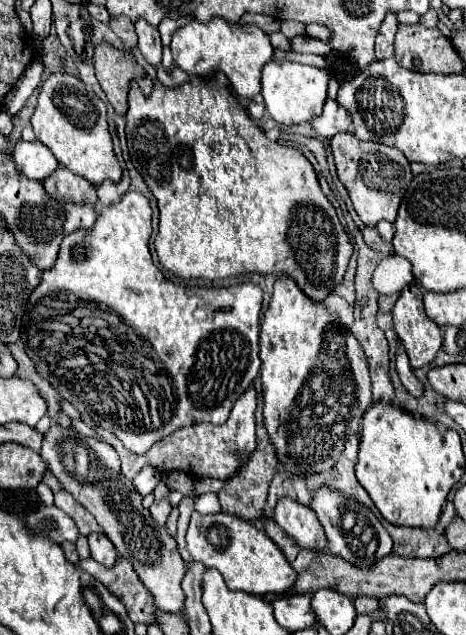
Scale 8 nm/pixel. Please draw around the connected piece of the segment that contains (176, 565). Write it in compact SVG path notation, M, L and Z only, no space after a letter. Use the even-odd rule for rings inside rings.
M52 423L52 427L44 433L40 457L62 487L96 517L118 555L132 563L140 581L152 593L154 605L164 613L182 613L186 595L180 583L186 573L186 565L178 555L174 537L168 535L166 527L156 527L150 511L142 507L142 497L134 491L134 485L120 475L120 459L116 457L114 447L94 437L86 439L74 429L70 447L70 429ZM80 449L86 449L86 459L78 457Z

